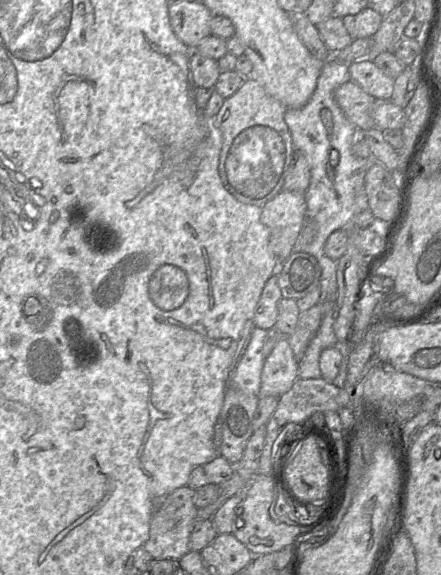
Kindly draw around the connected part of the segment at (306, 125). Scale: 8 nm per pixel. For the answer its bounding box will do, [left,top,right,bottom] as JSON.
[284,63,374,303]

